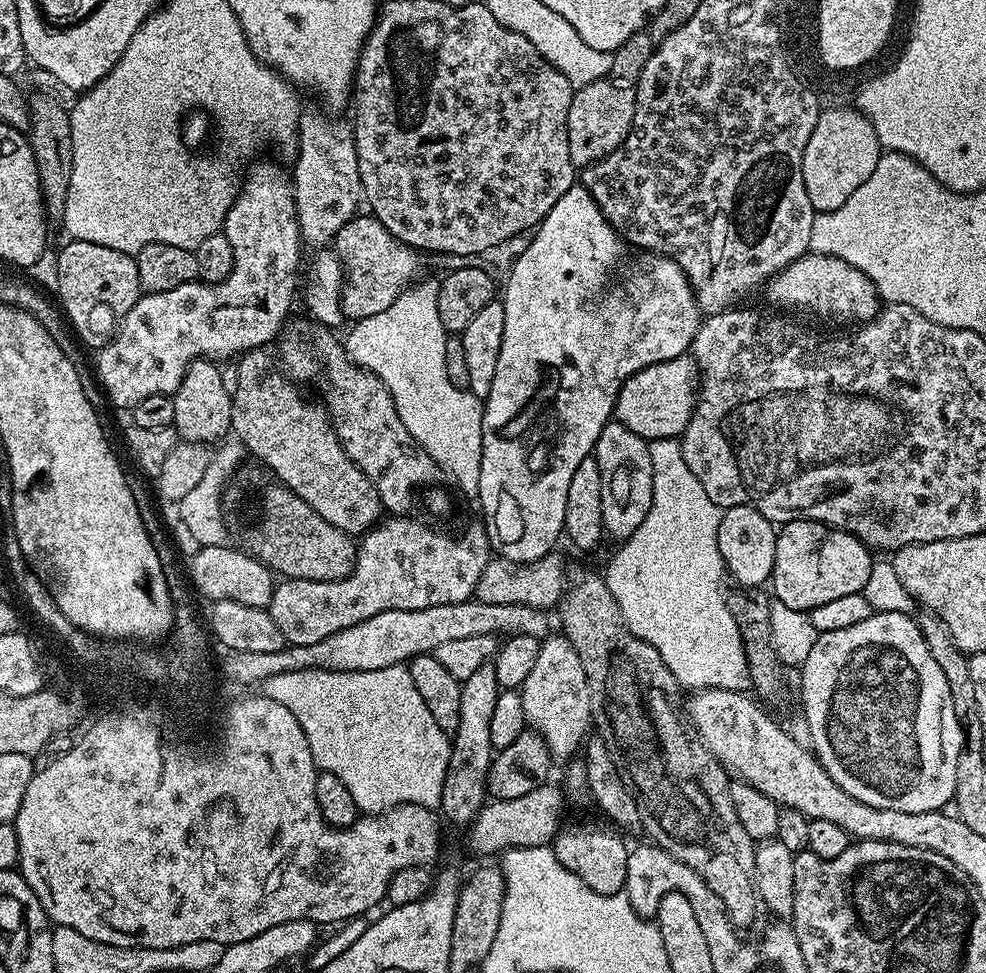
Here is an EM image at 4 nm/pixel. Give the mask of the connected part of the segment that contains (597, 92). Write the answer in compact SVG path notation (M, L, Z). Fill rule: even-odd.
M605 78L576 88L572 94L568 115L568 141L572 163L587 166L597 164L609 156L630 134L635 109L636 89L614 86L610 79Z

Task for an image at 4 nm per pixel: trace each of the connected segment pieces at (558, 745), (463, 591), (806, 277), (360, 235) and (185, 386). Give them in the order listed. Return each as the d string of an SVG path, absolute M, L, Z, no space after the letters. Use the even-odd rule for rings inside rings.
M563 634L549 635L541 643L538 662L534 662L530 674L526 674L526 682L519 689L519 694L527 727L543 738L553 761L573 759L589 735L592 707L590 690L586 686L586 670L582 670L582 661Z
M392 516L389 520L384 518L373 524L359 537L356 561L349 576L341 580L281 579L273 587L266 610L289 645L310 646L314 642L322 642L322 638L328 638L330 634L338 634L338 630L346 626L358 626L358 622L366 622L366 618L374 618L374 614L382 614L386 610L426 610L426 606L446 606L471 600L489 559L490 545L483 523L470 525L461 536L447 536L436 528L427 528L420 520Z
M799 256L767 281L767 288L768 300L772 304L785 304L788 308L808 308L812 304L818 315L824 316L829 312L836 320L867 322L873 320L882 307L872 279L862 274L862 270L833 256Z
M357 214L338 230L334 252L343 268L341 310L352 322L381 313L421 275L421 253L391 236L371 214Z
M201 358L190 365L178 390L172 396L174 402L174 427L177 437L189 444L211 445L229 435L232 427L232 394L222 386L221 365L208 358Z

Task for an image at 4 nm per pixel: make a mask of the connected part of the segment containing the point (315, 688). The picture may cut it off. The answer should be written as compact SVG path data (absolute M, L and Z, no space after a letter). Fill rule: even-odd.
M404 664L386 666L382 670L362 670L361 672L331 672L328 668L294 670L286 674L274 674L274 678L263 680L262 692L263 695L274 698L274 702L282 702L282 706L286 706L286 710L290 710L290 714L294 714L294 718L298 718L298 722L306 734L306 742L310 746L313 764L320 772L329 772L334 774L334 778L342 778L342 786L346 786L346 790L350 790L350 798L354 798L357 809L361 813L383 814L389 808L397 808L399 804L420 804L423 808L430 809L435 809L439 805L446 766L452 753L450 736L449 733L440 729L438 722L434 722L430 710L426 710L418 689L414 687L414 682Z

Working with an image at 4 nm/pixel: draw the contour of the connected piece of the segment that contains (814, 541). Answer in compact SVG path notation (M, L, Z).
M791 520L776 533L770 592L777 601L808 614L834 598L863 592L873 561L868 545L851 531L818 520Z

